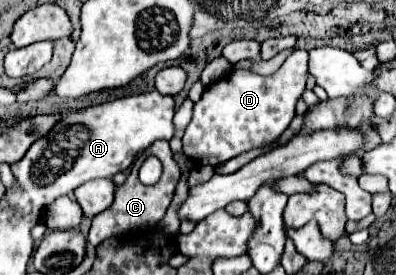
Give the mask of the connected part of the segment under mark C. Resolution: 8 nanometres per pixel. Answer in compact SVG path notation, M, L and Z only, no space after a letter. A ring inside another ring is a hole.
M159 140L155 144L151 144L151 148L147 148L147 152L139 154L135 158L135 164L131 166L129 170L129 176L125 180L125 184L117 186L115 188L115 200L113 204L97 214L93 218L93 226L89 230L89 244L91 246L97 246L101 240L105 238L111 238L111 236L121 236L121 234L133 234L133 232L143 232L143 230L149 230L151 226L155 226L163 216L165 216L165 210L173 198L173 192L177 188L177 182L181 178L181 172L179 172L179 166L177 162L173 160L173 152L169 148L169 142L167 140ZM147 156L157 156L163 164L163 174L161 174L161 180L155 184L155 186L143 186L139 180L137 180L137 172L139 172L139 166L143 164L143 160Z

